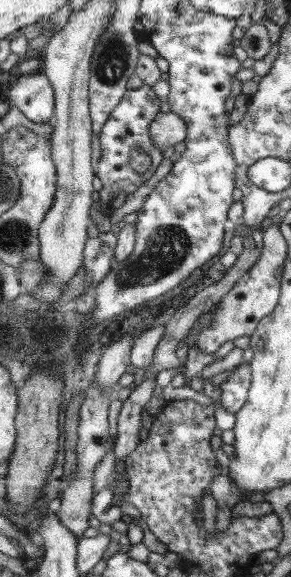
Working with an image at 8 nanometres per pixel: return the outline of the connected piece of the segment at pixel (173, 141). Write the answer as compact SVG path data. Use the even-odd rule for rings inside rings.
M174 111L158 112L149 129L154 149L162 153L180 142L186 142L187 126L187 122Z

